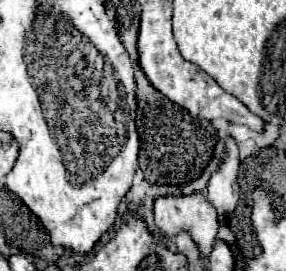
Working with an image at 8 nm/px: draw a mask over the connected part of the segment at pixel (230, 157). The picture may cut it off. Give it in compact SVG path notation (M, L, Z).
M233 136L225 142L225 152L219 162L219 168L213 172L209 186L207 186L207 198L219 212L219 216L227 216L235 210L239 202L239 184L237 184L237 168L239 168L239 146Z

